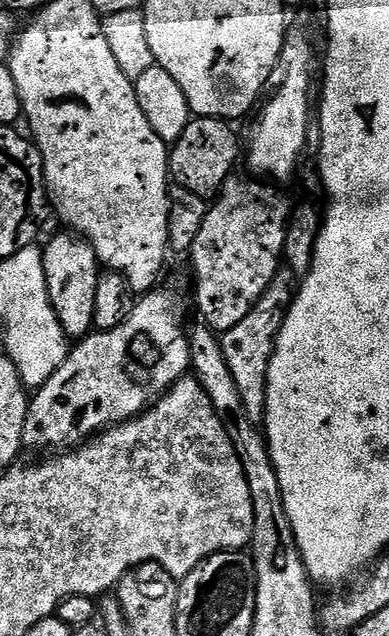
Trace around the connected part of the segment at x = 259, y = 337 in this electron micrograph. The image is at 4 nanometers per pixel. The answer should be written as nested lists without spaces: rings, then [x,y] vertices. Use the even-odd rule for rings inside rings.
[[[278,271],[271,286],[261,295],[260,302],[250,310],[247,318],[239,322],[239,326],[231,326],[231,330],[220,333],[223,358],[227,358],[227,366],[231,370],[231,378],[235,378],[235,386],[241,395],[247,414],[255,422],[265,419],[265,403],[267,402],[267,378],[269,363],[277,345],[277,335],[283,326],[285,316],[289,313],[295,295],[295,280],[285,273]]]

